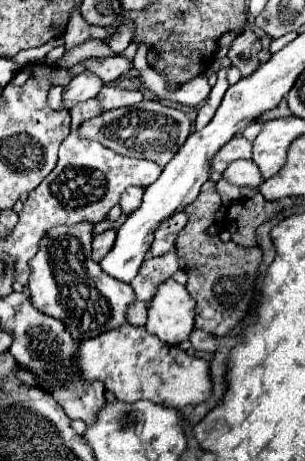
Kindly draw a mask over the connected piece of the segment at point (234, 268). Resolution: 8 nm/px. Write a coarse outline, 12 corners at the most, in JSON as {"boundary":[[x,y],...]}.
{"boundary":[[215,183],[183,211],[175,255],[195,327],[227,335],[255,301],[259,247],[207,233]]}

